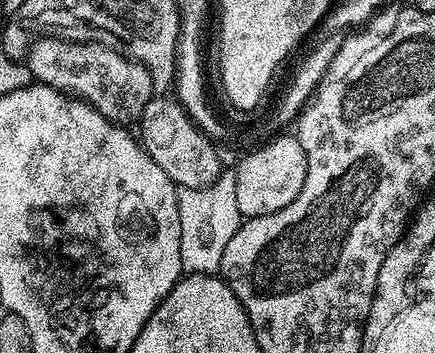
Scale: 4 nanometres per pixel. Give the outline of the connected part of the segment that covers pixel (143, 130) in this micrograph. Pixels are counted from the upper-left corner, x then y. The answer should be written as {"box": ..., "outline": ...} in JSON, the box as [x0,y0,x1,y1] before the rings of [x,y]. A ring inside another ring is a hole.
{"box":[138,97,221,188],"outline":[[[152,97],[138,120],[138,138],[144,151],[165,169],[165,173],[180,188],[207,187],[221,174],[216,144],[193,122],[182,103],[171,97]]]}

